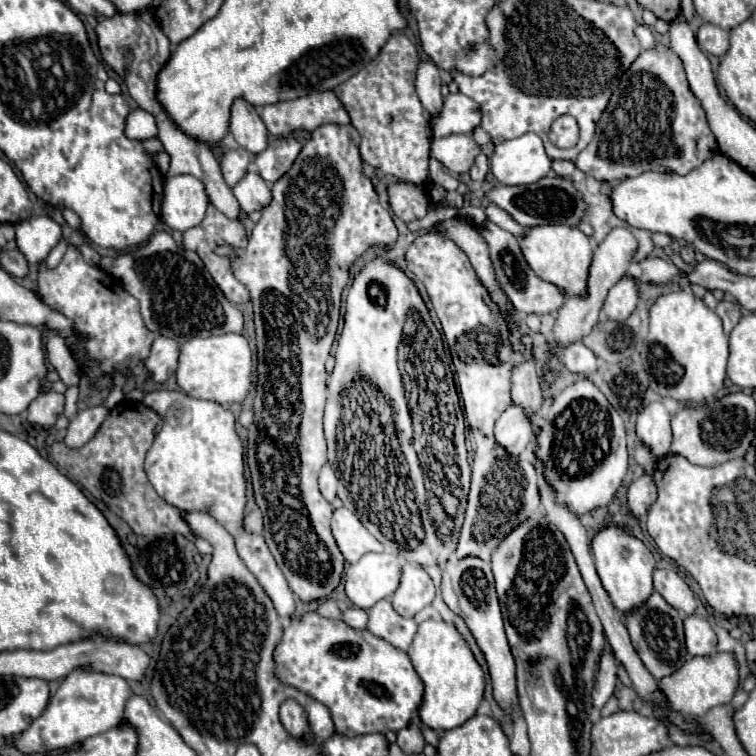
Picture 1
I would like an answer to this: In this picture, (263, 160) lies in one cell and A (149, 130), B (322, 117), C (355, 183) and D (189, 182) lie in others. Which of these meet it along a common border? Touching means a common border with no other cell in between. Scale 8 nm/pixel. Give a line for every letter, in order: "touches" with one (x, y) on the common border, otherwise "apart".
A: apart
B: touches (281, 136)
C: touches (291, 164)
D: apart

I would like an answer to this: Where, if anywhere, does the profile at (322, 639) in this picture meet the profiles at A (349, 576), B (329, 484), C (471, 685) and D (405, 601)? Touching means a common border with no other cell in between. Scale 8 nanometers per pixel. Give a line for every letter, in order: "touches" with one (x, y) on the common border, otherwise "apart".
A: apart
B: apart
C: touches (422, 684)
D: apart

